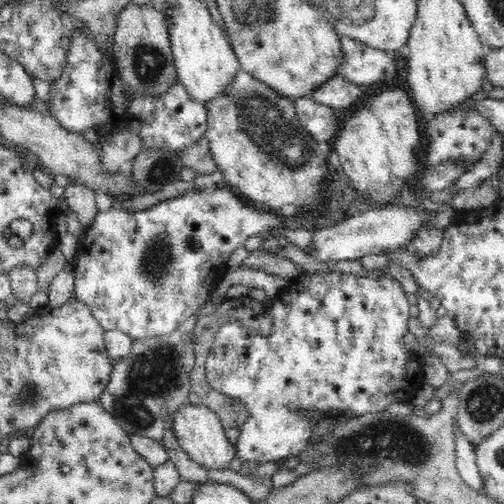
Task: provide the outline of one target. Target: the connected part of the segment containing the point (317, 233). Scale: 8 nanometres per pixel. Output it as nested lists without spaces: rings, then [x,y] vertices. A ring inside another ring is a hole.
[[[392,206],[376,210],[364,211],[354,216],[347,216],[334,226],[308,230],[312,235],[312,246],[304,252],[312,259],[320,262],[336,262],[338,260],[362,259],[370,254],[381,254],[383,251],[394,251],[407,247],[413,240],[417,228],[422,224],[431,226],[432,220],[426,218],[422,208],[407,208],[406,206]]]

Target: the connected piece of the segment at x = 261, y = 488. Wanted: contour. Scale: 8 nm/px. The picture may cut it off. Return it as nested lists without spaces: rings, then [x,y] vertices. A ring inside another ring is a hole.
[[[194,315],[188,322],[180,324],[171,335],[132,342],[130,352],[114,363],[108,384],[98,401],[127,433],[146,436],[160,443],[168,454],[169,461],[178,469],[182,481],[229,484],[239,488],[253,502],[262,500],[270,494],[270,488],[260,483],[260,479],[254,479],[252,475],[244,476],[227,468],[206,468],[194,460],[189,460],[188,454],[178,444],[176,435],[172,434],[172,412],[178,406],[189,402],[190,368],[195,362],[190,332],[196,324],[197,318]]]

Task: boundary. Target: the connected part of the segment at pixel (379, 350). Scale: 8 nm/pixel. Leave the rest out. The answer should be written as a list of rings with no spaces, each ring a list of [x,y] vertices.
[[[338,271],[328,273],[308,274],[296,283],[289,285],[284,292],[278,294],[272,302],[274,327],[270,336],[261,337],[257,333],[249,333],[247,329],[238,322],[230,322],[222,325],[215,334],[214,342],[205,362],[205,375],[209,385],[226,396],[236,398],[245,403],[249,410],[249,419],[238,429],[239,434],[234,445],[236,457],[244,463],[254,463],[259,466],[268,462],[280,462],[290,457],[296,457],[306,446],[308,438],[312,436],[317,422],[302,417],[302,413],[296,413],[294,408],[315,408],[322,416],[337,417],[345,415],[348,417],[362,416],[366,412],[382,412],[387,410],[392,402],[410,403],[416,390],[420,388],[422,381],[422,369],[415,367],[413,355],[408,353],[404,345],[404,334],[408,330],[408,316],[413,308],[413,299],[405,292],[399,280],[393,276],[385,275],[379,279],[356,277],[354,274],[341,274]]]

